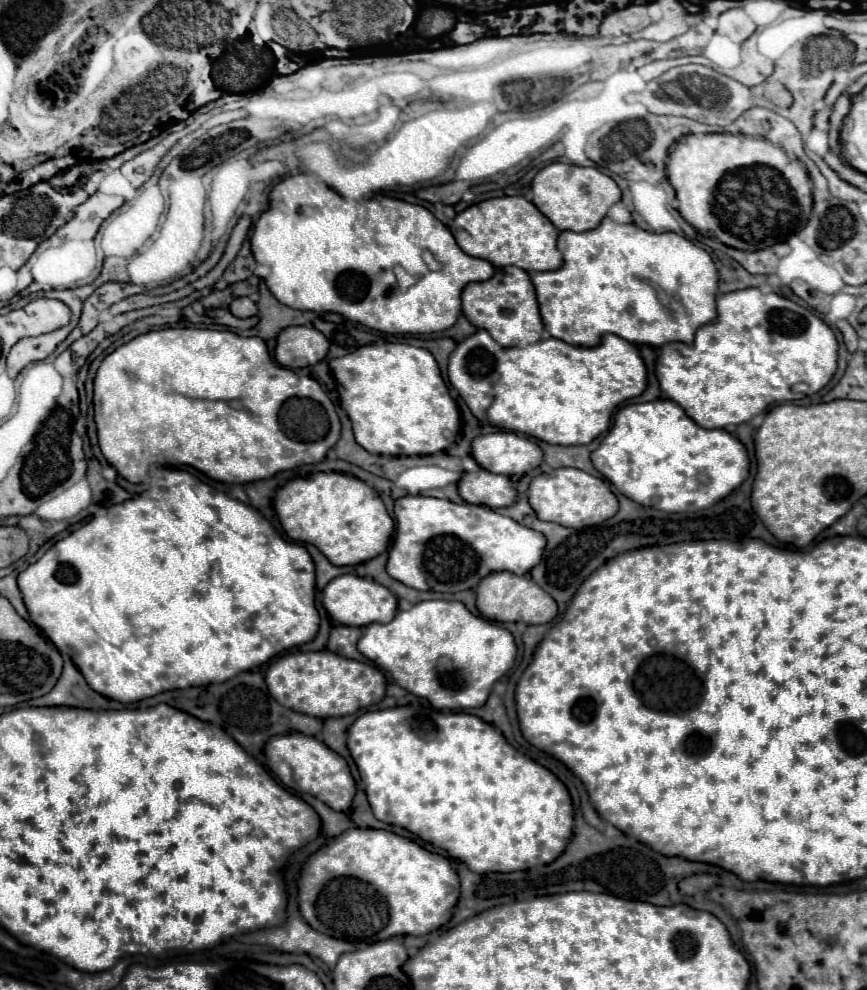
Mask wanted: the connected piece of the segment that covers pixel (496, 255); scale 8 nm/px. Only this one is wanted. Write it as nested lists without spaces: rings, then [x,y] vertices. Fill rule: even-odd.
[[[521,196],[489,198],[471,204],[453,218],[449,230],[465,254],[483,258],[497,268],[513,264],[525,272],[545,272],[563,264],[561,252],[557,250],[559,230],[535,208],[535,204]]]

